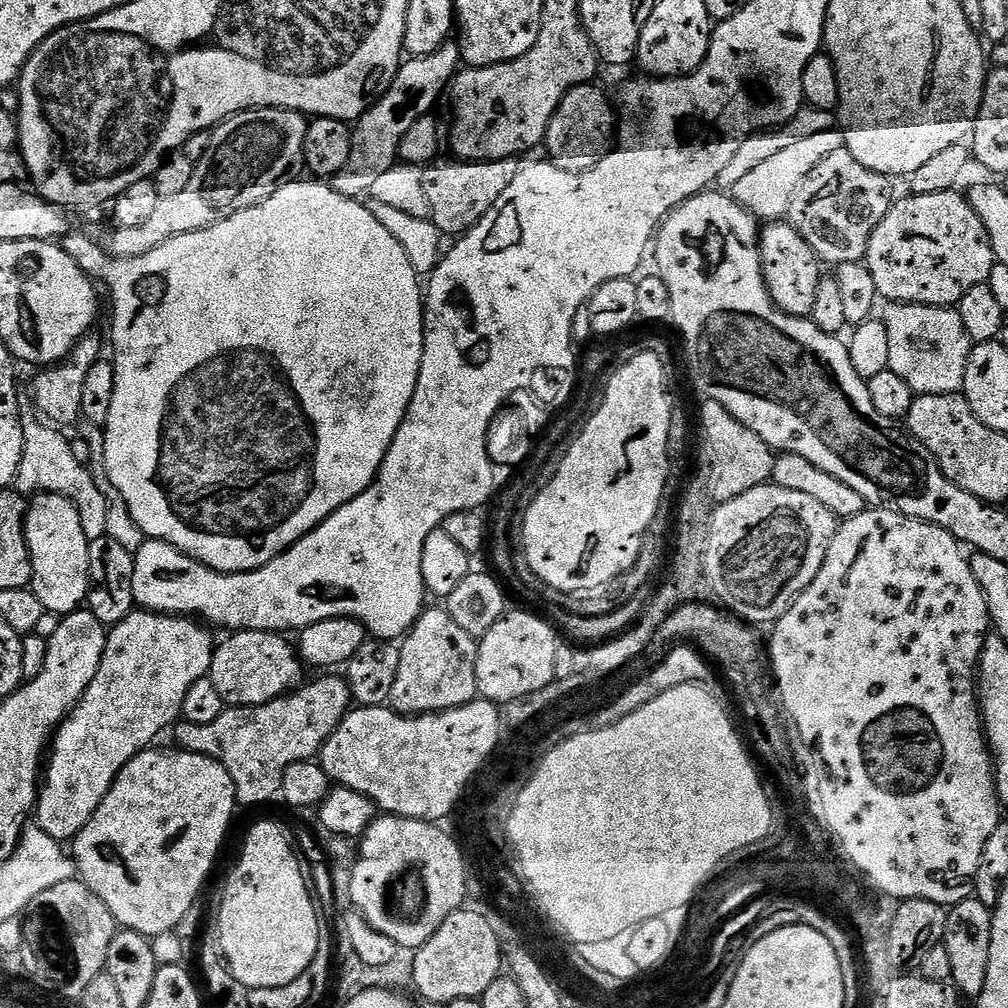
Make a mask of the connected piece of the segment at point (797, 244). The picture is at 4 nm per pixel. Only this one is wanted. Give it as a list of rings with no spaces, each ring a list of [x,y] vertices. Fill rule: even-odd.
[[[790,222],[784,224],[763,225],[760,232],[760,260],[764,264],[764,281],[772,301],[781,312],[791,316],[811,317],[814,310],[814,298],[818,295],[818,282],[822,275],[822,261],[816,252],[802,238],[796,227]]]

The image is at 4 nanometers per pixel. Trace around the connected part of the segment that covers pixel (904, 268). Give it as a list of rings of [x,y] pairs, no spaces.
[[[959,191],[939,192],[938,194],[922,194],[914,196],[905,195],[905,200],[897,199],[893,203],[892,209],[886,214],[886,218],[882,218],[882,222],[878,222],[878,226],[874,230],[874,234],[870,238],[870,246],[868,247],[868,255],[866,257],[866,267],[870,270],[870,274],[874,278],[874,286],[876,287],[877,297],[888,299],[892,304],[929,304],[935,308],[951,308],[959,305],[962,297],[970,290],[974,290],[974,286],[979,284],[987,284],[990,278],[990,270],[997,264],[996,255],[992,249],[992,243],[988,237],[986,226],[982,222],[982,218],[978,216],[974,209],[970,206],[967,195],[961,194]]]

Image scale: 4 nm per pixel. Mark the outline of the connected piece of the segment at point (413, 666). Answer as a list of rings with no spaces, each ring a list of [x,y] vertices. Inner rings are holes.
[[[425,607],[400,644],[402,662],[398,662],[398,679],[388,699],[392,711],[404,716],[423,716],[426,712],[461,708],[477,699],[479,649],[477,637],[466,634],[466,630],[450,618],[447,607]]]

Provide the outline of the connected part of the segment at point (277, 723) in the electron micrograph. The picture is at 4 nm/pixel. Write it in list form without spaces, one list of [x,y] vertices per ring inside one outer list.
[[[332,674],[321,676],[324,677],[314,681],[313,684],[305,683],[293,691],[285,692],[284,695],[253,708],[225,707],[224,712],[218,714],[218,718],[214,718],[214,722],[208,723],[207,726],[187,722],[177,723],[174,728],[175,743],[185,752],[200,752],[218,761],[234,782],[237,805],[264,804],[267,800],[277,799],[286,770],[294,766],[294,762],[316,760],[320,754],[320,747],[328,741],[330,734],[334,734],[342,717],[349,711],[350,696],[345,691],[345,681],[335,680],[332,677],[335,675]]]

